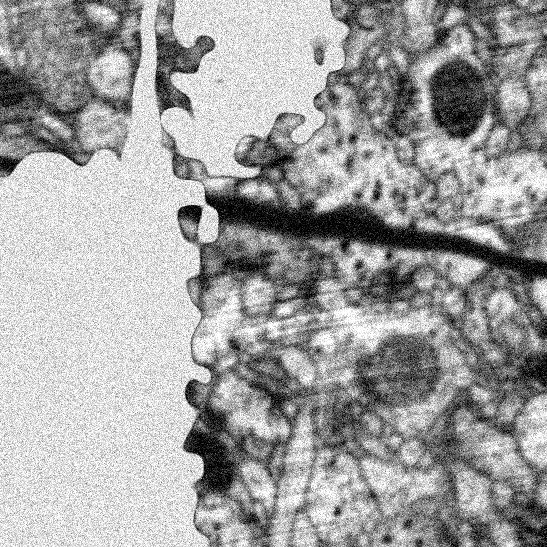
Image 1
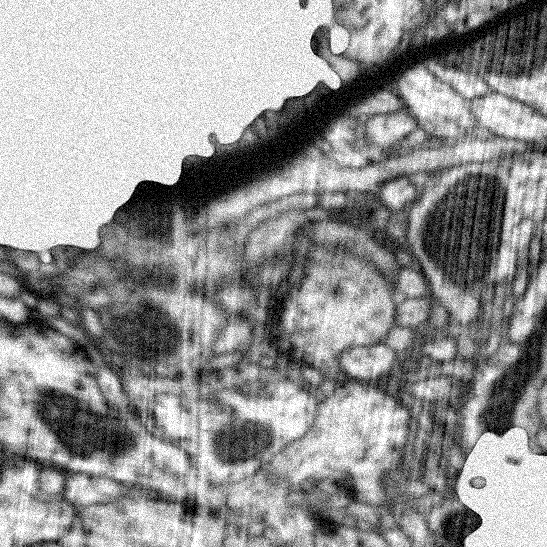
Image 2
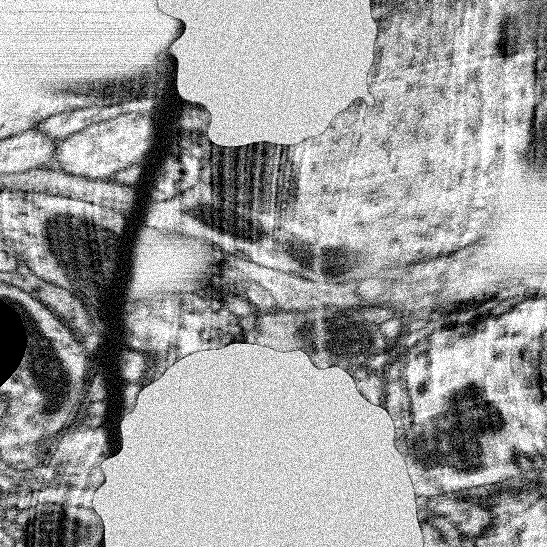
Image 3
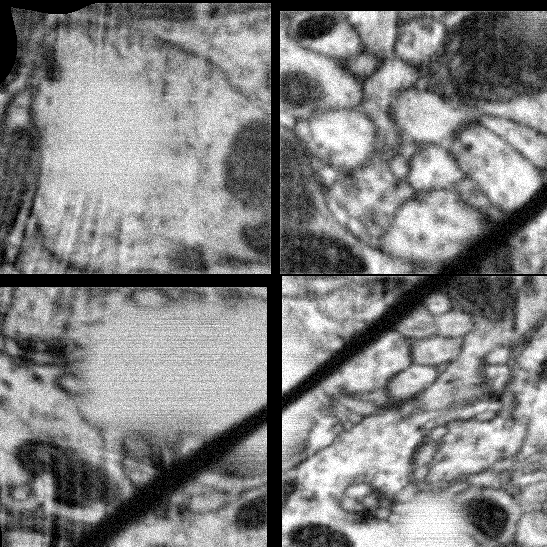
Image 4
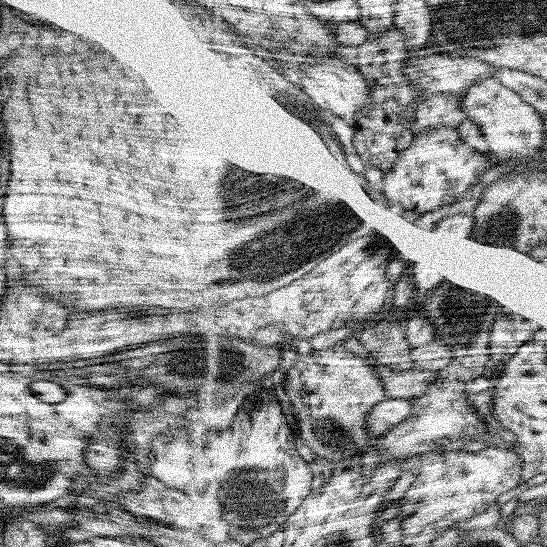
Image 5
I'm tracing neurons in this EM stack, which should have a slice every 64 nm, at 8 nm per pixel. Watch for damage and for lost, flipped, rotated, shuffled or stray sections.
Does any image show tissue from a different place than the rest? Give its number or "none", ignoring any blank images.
1

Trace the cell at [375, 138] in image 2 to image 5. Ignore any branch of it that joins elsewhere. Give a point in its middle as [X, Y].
[441, 109]

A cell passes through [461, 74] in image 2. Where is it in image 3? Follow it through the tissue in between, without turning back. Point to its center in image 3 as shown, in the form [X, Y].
[62, 124]

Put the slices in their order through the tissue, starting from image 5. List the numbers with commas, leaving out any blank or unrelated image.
5, 4, 3, 2

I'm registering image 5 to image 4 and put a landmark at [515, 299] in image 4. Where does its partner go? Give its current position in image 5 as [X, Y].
[489, 332]

